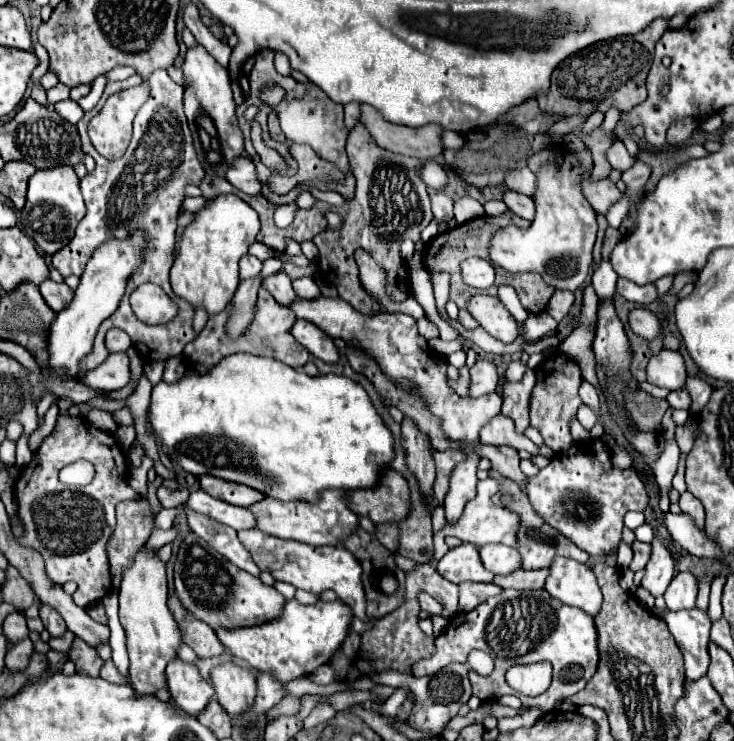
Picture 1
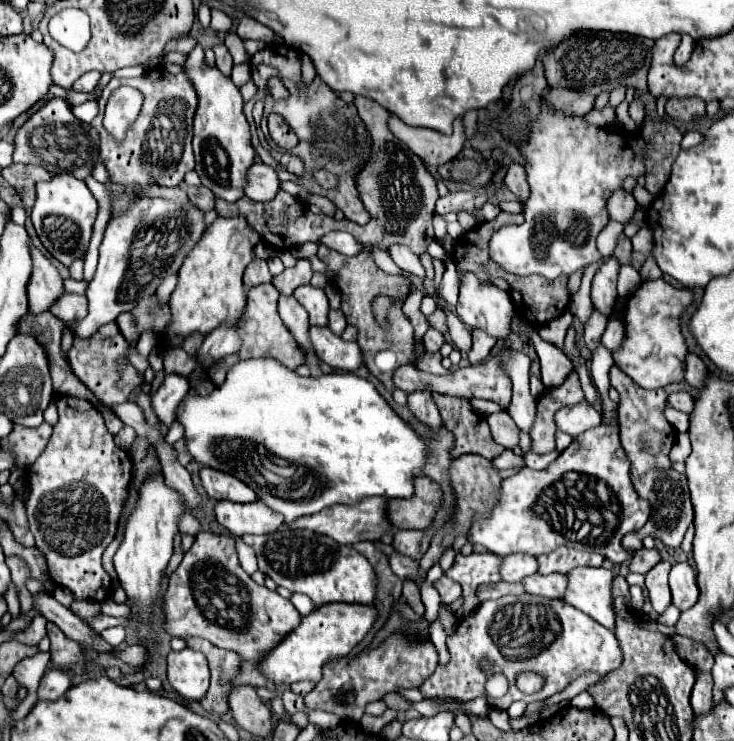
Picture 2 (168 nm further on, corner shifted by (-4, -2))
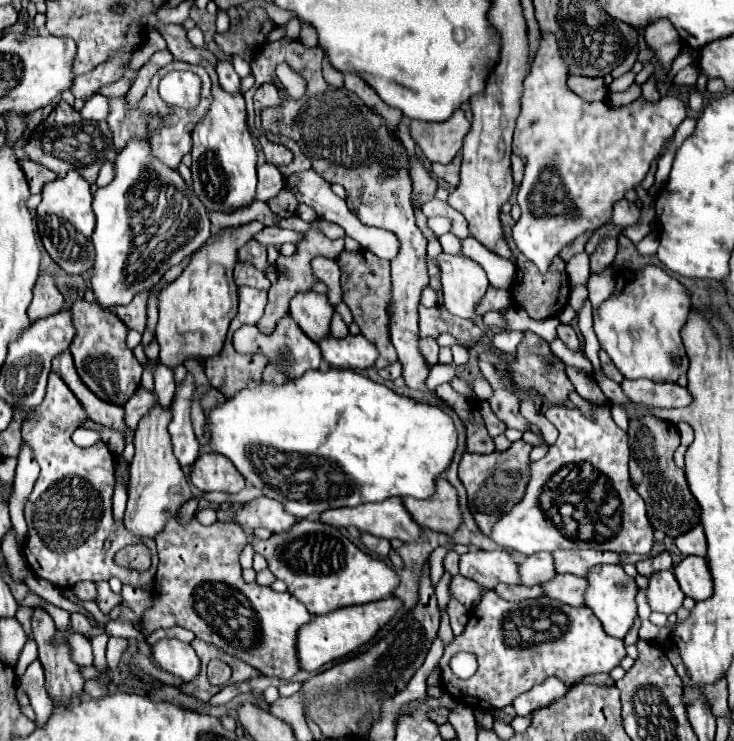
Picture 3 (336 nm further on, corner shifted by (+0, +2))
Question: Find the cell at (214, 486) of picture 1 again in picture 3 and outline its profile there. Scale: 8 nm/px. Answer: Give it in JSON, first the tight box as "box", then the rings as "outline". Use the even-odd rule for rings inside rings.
{"box":[190,453,244,495],"outline":[[[206,453],[200,455],[196,459],[196,463],[192,465],[192,475],[190,475],[192,483],[200,489],[200,491],[224,491],[228,495],[238,493],[244,489],[244,477],[236,471],[236,467],[232,467],[232,463],[228,463],[228,459],[224,459],[224,455],[216,455],[216,453]]]}

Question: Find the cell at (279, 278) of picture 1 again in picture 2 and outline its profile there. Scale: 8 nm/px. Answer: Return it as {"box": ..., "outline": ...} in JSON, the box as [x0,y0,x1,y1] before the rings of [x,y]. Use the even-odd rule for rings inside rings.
{"box":[280,297,314,357],"outline":[[[280,297],[280,317],[288,327],[288,331],[292,331],[292,337],[300,343],[300,347],[308,351],[308,357],[314,355],[314,347],[308,337],[310,323],[308,323],[306,309],[294,297]]]}

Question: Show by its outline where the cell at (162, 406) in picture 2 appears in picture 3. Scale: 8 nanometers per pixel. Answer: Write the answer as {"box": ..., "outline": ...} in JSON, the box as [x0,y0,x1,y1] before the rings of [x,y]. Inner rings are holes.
{"box":[124,387,158,431],"outline":[[[140,387],[140,389],[136,391],[136,395],[132,395],[132,399],[124,405],[128,427],[132,427],[132,431],[134,431],[136,425],[138,425],[138,421],[140,421],[152,407],[156,407],[156,405],[158,405],[156,393]]]}

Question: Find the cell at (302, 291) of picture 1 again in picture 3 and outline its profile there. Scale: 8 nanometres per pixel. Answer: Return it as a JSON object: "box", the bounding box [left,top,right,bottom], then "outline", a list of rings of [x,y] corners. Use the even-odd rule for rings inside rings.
{"box":[290,291,334,341],"outline":[[[300,291],[290,301],[290,315],[312,341],[318,341],[322,335],[328,335],[330,331],[330,319],[334,315],[334,307],[322,293]]]}

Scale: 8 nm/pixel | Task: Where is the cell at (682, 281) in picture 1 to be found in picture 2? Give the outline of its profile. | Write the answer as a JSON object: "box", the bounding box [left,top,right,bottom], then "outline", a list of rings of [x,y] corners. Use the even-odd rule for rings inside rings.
{"box":[612,279,694,389],"outline":[[[664,279],[642,281],[628,297],[624,315],[624,339],[620,349],[612,351],[614,363],[640,387],[658,389],[684,379],[686,341],[680,331],[682,313],[694,303],[690,289],[676,289]]]}

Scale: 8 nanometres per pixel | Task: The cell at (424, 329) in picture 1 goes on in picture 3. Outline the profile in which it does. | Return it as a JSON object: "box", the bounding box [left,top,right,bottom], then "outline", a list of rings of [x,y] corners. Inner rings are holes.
{"box":[420,337,438,367],"outline":[[[432,337],[420,339],[420,351],[422,351],[422,355],[424,355],[424,359],[430,367],[438,363],[438,343],[436,343],[436,339],[432,339]]]}

